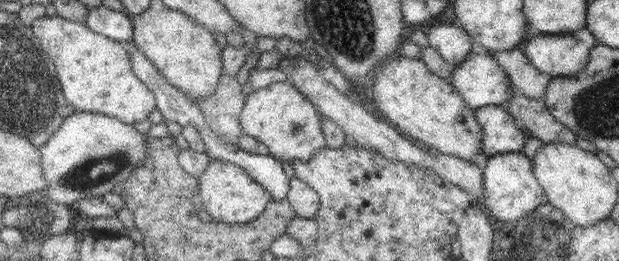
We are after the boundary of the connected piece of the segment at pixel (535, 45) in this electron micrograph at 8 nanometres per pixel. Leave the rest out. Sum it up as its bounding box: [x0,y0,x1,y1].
[521,27,598,78]

